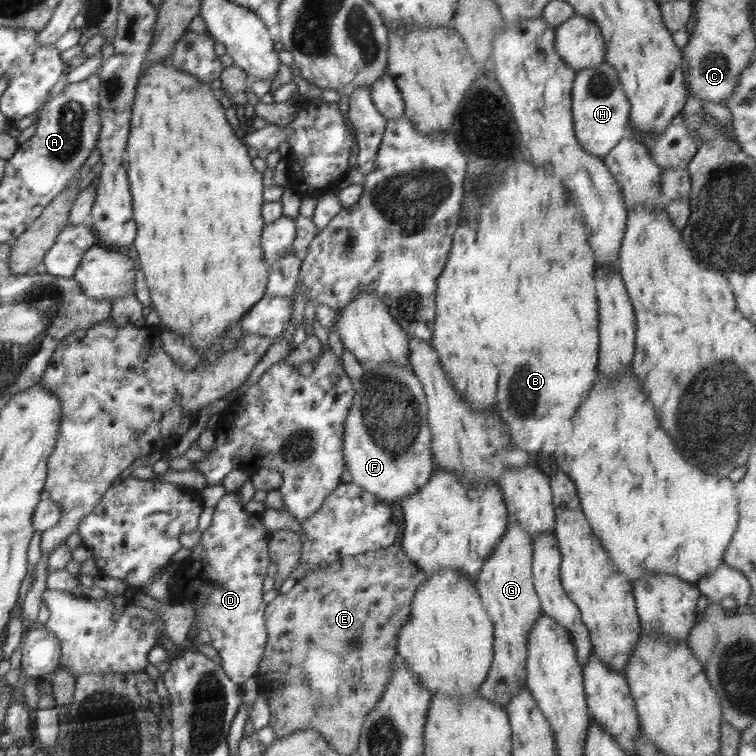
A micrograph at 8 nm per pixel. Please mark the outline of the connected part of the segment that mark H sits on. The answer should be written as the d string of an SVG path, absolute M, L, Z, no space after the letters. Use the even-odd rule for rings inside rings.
M604 62L596 66L580 69L575 74L571 92L571 111L574 131L580 147L590 155L598 155L602 162L606 154L629 135L630 101L626 97L618 71Z

